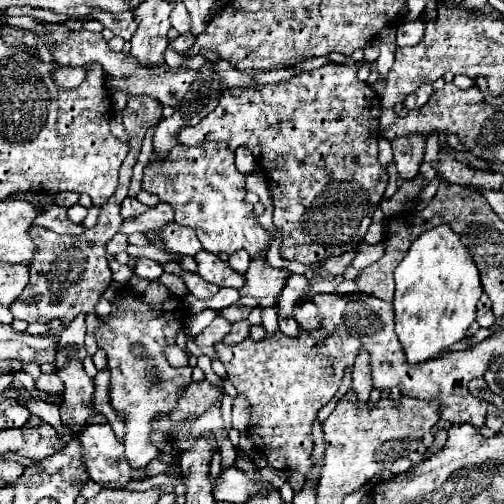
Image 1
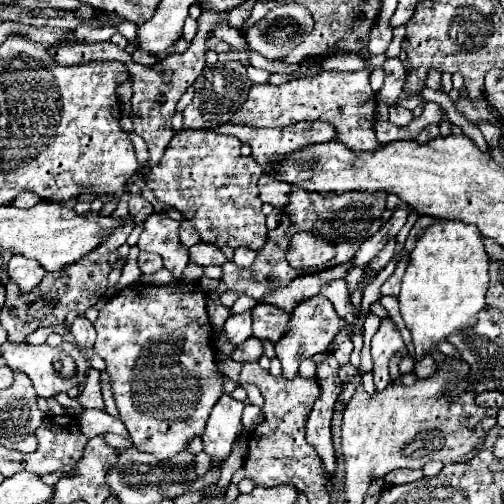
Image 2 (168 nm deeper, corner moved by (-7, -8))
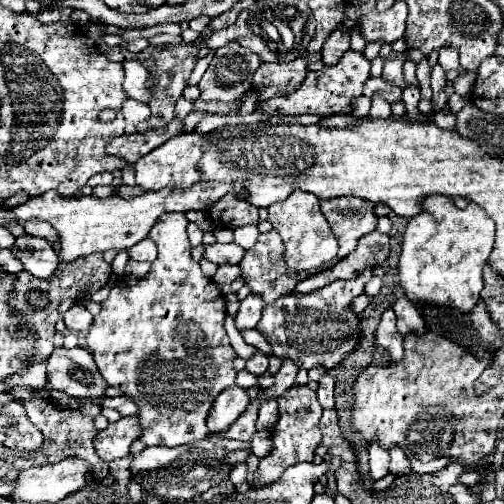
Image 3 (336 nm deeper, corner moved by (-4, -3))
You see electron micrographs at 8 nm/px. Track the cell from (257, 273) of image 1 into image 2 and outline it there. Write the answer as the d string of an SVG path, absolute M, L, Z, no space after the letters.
M348 262L348 264L334 266L334 268L322 270L322 272L316 272L316 274L298 276L298 278L294 278L286 288L278 288L276 292L268 294L268 296L264 298L264 302L274 304L274 306L278 306L278 308L282 308L284 312L290 314L300 302L318 296L320 290L322 290L322 286L330 284L332 280L346 278L346 274L348 274L348 270L350 270L352 266L354 266L354 262Z

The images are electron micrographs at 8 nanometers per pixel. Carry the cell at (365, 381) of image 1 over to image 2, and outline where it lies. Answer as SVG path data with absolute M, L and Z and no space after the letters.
M388 318L388 320L382 320L378 332L372 338L372 360L374 360L372 374L374 374L376 390L384 390L390 384L388 368L390 368L390 360L394 354L398 354L402 360L402 358L406 358L408 352L406 352L404 340L402 340L396 324Z

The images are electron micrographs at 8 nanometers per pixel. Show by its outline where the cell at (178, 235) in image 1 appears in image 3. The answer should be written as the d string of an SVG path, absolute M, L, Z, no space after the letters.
M213 243L213 245L205 245L203 259L217 265L223 265L223 263L239 265L243 255L245 255L245 249L237 247L237 243Z

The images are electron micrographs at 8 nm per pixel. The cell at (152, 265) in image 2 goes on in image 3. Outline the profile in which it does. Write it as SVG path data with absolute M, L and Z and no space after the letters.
M143 239L141 243L133 245L129 253L131 253L131 257L135 261L149 261L149 263L153 263L153 259L157 259L157 247L155 247L155 243L151 239Z

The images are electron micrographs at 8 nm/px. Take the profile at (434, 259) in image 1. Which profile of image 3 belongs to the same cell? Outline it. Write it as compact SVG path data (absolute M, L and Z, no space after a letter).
M429 195L429 199L425 201L425 211L409 221L403 237L403 251L399 257L401 289L415 305L437 305L457 311L471 311L479 303L479 293L483 289L481 273L493 249L493 237L495 223L477 205L471 203L465 209L457 209L443 195Z

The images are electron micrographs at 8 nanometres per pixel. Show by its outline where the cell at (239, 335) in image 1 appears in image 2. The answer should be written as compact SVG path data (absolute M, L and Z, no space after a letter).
M254 336L248 338L244 344L240 344L236 348L236 352L232 354L232 360L234 362L240 362L240 364L246 364L246 362L258 362L264 354L264 348L262 348L262 342L256 340Z

